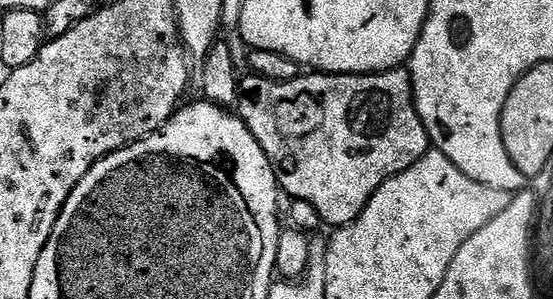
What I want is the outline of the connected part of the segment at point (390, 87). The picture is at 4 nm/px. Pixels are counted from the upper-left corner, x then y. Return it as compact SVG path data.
M405 67L389 69L385 73L318 73L313 71L308 75L302 75L290 81L267 81L263 77L249 75L246 81L244 78L240 82L239 100L235 109L241 120L245 122L245 126L251 131L251 135L255 135L259 147L263 147L267 159L277 173L278 186L284 192L286 189L293 201L311 203L311 207L315 207L315 211L319 211L322 222L326 226L350 225L365 210L371 195L375 195L375 191L379 191L379 187L383 187L383 183L387 183L387 179L407 171L407 167L415 167L415 163L419 163L419 159L423 159L423 155L430 152L431 142L427 135L427 127L423 127L423 119L413 102L413 76Z

